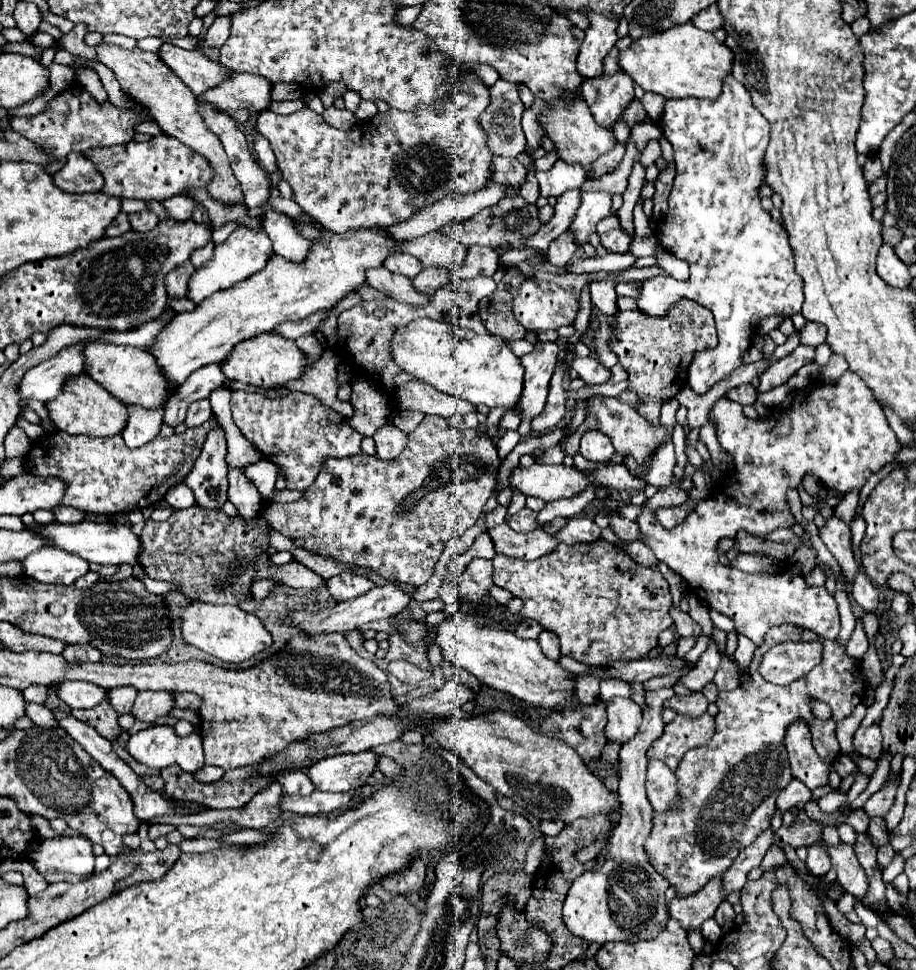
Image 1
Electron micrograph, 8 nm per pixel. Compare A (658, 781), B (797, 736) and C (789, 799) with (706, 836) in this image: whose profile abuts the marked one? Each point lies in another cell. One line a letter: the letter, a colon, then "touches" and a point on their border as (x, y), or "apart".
A: touches (678, 795)
B: touches (811, 743)
C: touches (780, 792)

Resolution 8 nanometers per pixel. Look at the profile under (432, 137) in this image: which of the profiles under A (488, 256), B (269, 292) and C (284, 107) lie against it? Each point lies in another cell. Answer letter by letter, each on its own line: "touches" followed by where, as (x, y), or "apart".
A: apart
B: touches (351, 228)
C: touches (285, 115)

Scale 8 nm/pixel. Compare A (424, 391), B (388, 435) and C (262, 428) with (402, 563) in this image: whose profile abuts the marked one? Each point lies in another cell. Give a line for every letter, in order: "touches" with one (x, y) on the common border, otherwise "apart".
A: touches (442, 415)
B: touches (395, 457)
C: touches (327, 459)

